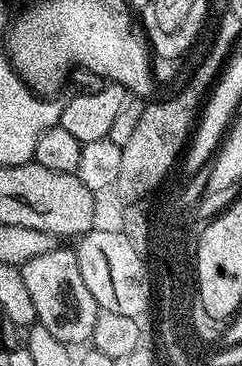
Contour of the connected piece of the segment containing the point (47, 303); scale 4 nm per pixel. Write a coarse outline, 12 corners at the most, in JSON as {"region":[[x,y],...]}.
{"region":[[77,253],[20,265],[37,323],[59,342],[92,337],[99,311]]}

